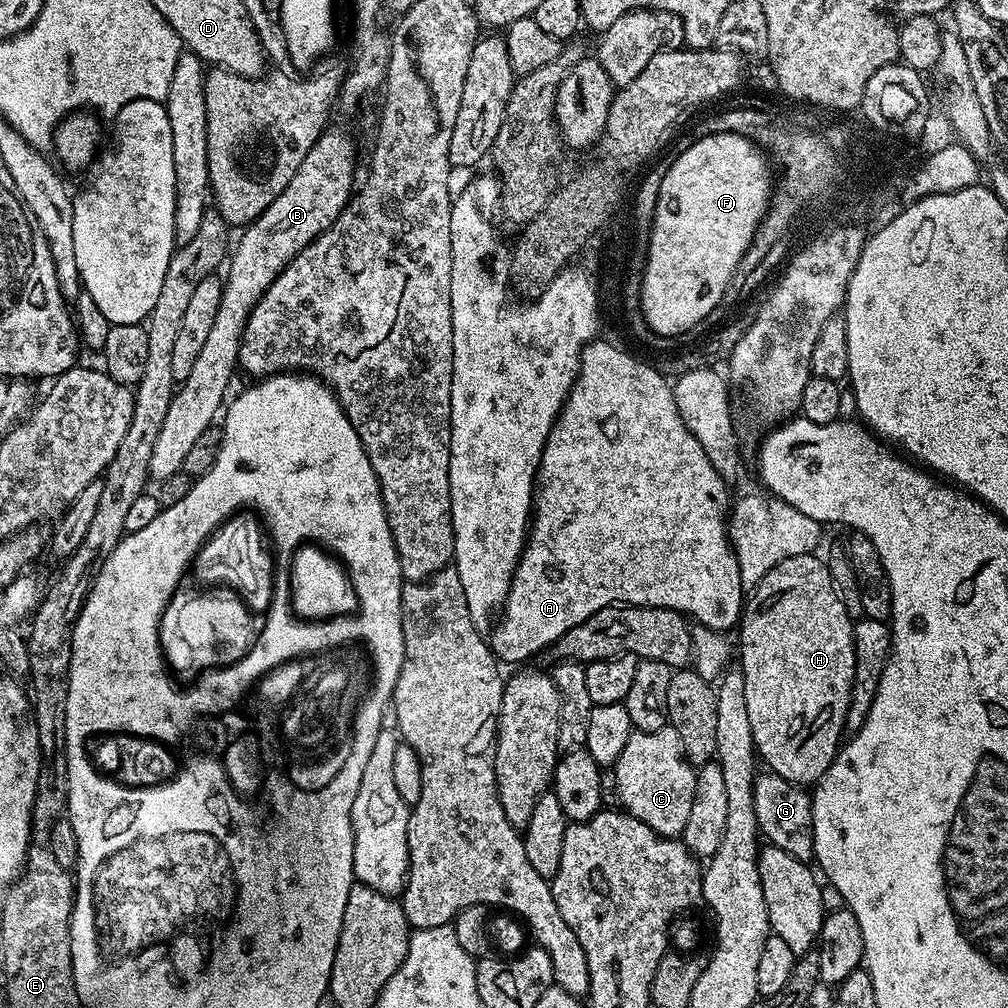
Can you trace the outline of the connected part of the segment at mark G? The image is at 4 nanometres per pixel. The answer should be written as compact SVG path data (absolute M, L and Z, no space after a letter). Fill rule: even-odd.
M767 770L757 771L752 789L754 790L756 825L760 828L761 837L773 848L786 850L786 854L794 854L794 858L799 860L811 861L814 857L814 810L811 795L801 785L792 784L786 778Z

